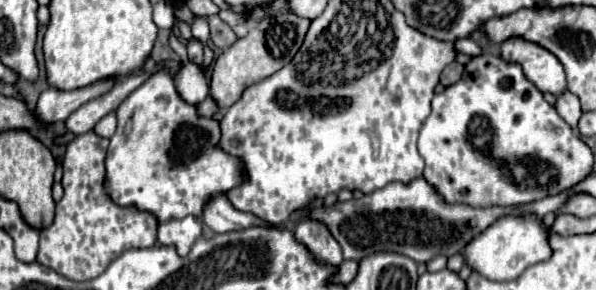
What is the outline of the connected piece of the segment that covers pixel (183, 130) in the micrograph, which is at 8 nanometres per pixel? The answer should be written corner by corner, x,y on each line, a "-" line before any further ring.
155,71
141,87
137,87
117,109
117,131
111,137
107,151
107,191
119,205
135,205
149,211
157,221
183,219
187,215
201,215
203,203
213,193
225,193
243,179
243,167
237,157
227,155
217,143
221,137
215,119
199,117
193,105
187,105
175,91
173,77
167,71

